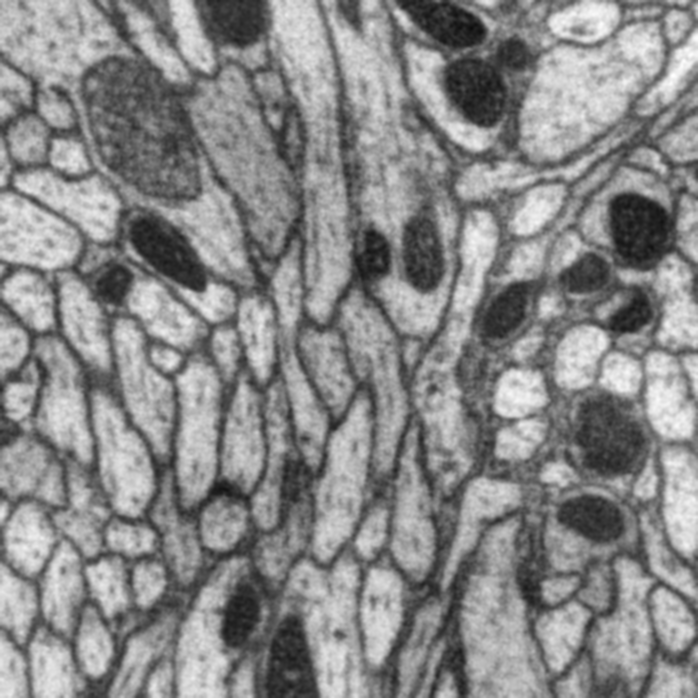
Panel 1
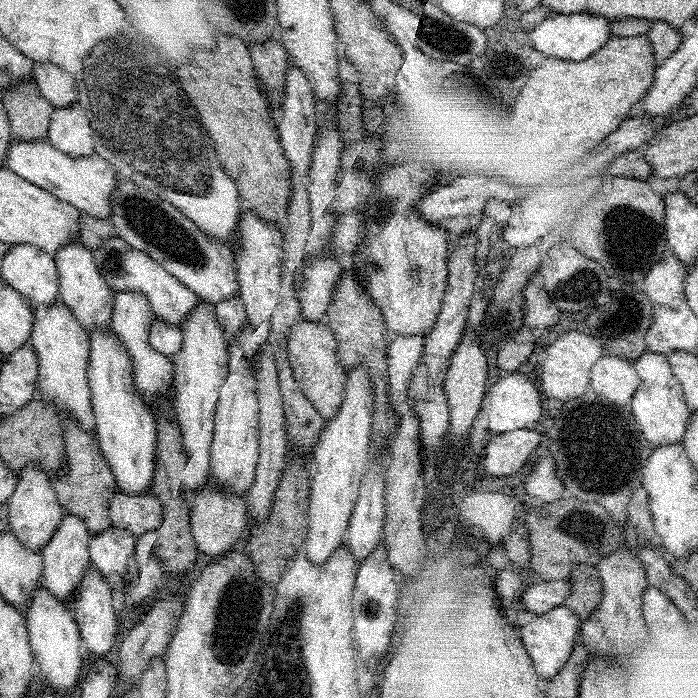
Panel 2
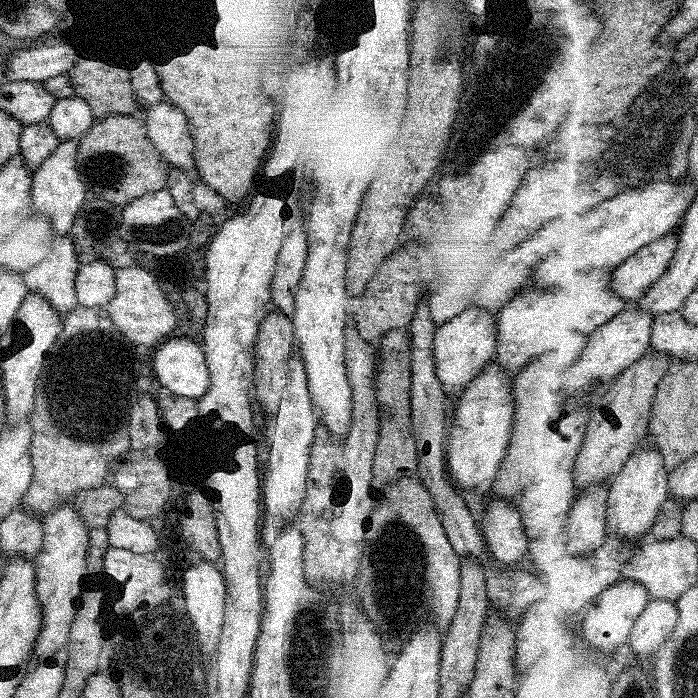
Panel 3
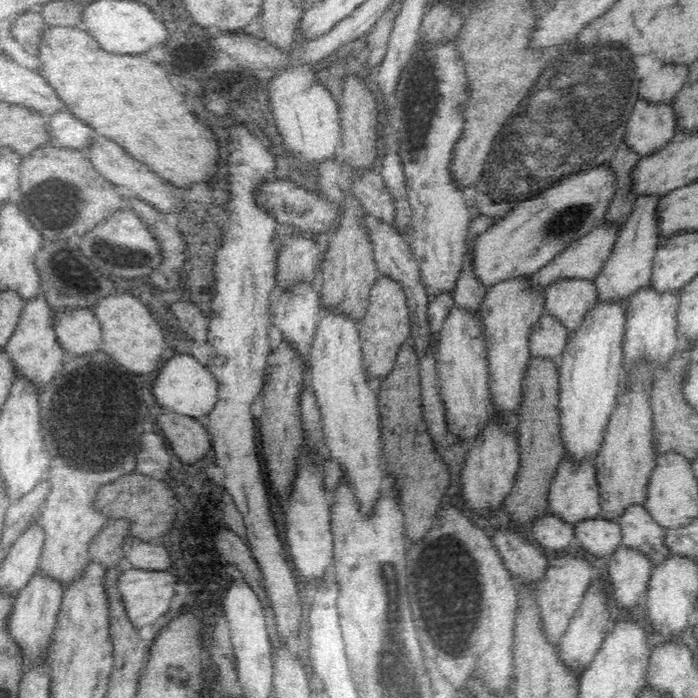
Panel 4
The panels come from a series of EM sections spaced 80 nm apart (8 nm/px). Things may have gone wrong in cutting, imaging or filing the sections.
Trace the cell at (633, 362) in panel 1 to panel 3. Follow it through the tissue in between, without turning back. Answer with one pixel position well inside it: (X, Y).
(96, 284)

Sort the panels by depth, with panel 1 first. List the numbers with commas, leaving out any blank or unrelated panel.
1, 2, 4, 3

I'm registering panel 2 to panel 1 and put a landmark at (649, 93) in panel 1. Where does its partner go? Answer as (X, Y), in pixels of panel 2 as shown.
(643, 106)

